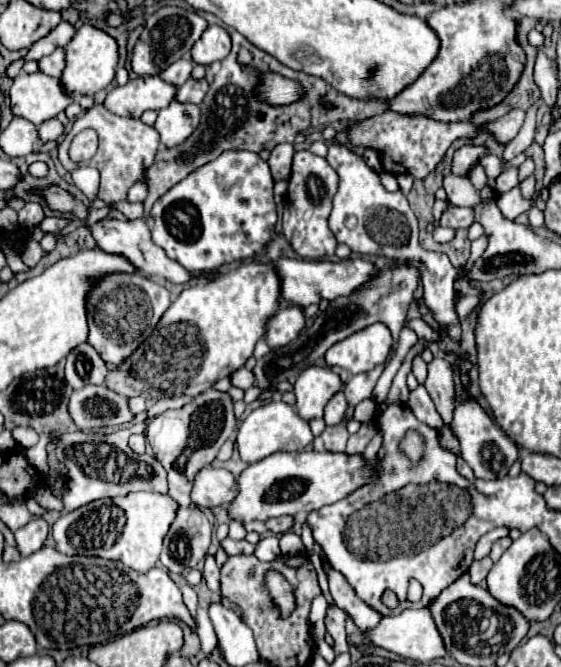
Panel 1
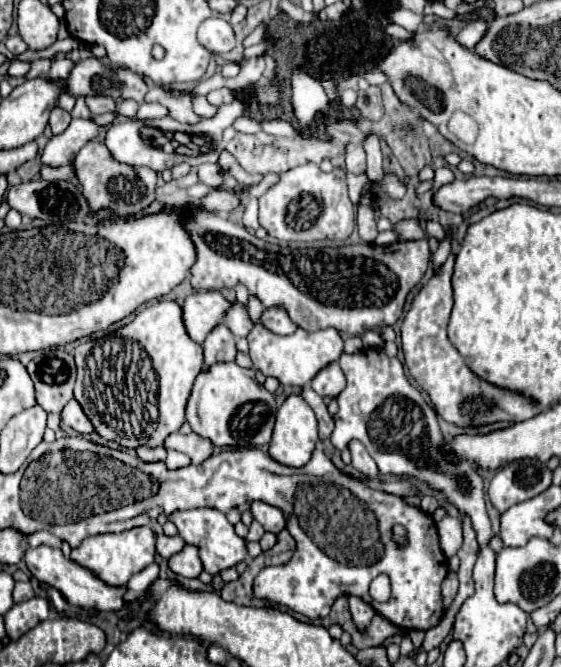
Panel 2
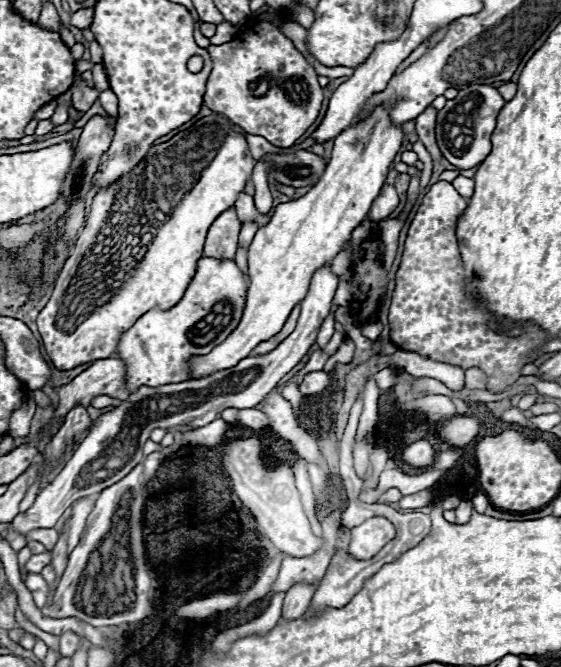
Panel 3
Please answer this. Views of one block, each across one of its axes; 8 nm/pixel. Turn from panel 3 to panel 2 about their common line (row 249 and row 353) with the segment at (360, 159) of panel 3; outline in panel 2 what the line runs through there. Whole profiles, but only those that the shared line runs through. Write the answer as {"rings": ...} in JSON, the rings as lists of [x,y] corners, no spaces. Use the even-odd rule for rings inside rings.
{"rings":[[[260,320],[254,322],[248,334],[248,344],[250,344],[250,358],[264,376],[274,376],[280,380],[280,384],[298,386],[298,388],[308,384],[322,368],[336,362],[344,352],[344,340],[340,338],[340,332],[334,328],[326,328],[318,332],[306,332],[298,328],[290,336],[278,336],[272,334],[266,326],[260,326]]]}

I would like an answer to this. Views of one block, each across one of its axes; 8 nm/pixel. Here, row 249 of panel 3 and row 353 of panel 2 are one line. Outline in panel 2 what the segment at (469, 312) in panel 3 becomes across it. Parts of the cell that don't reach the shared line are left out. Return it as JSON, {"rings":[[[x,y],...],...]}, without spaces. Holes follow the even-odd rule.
{"rings":[[[450,254],[444,262],[440,274],[432,276],[416,294],[412,308],[408,310],[400,338],[406,366],[412,378],[422,386],[422,390],[430,396],[436,412],[450,424],[456,426],[482,426],[490,422],[520,422],[542,412],[538,404],[524,398],[522,394],[496,388],[486,380],[478,378],[464,362],[464,358],[456,352],[446,336],[446,326],[452,312],[452,270],[456,264],[456,256]]]}

